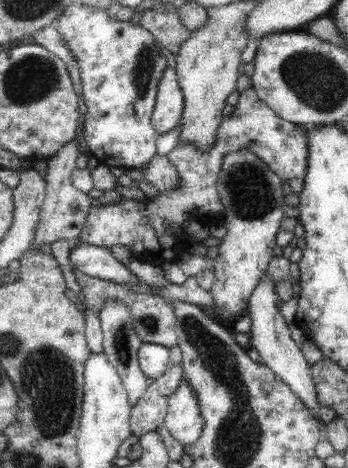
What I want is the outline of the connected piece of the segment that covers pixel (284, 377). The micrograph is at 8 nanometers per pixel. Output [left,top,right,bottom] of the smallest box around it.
[248,272,324,434]

